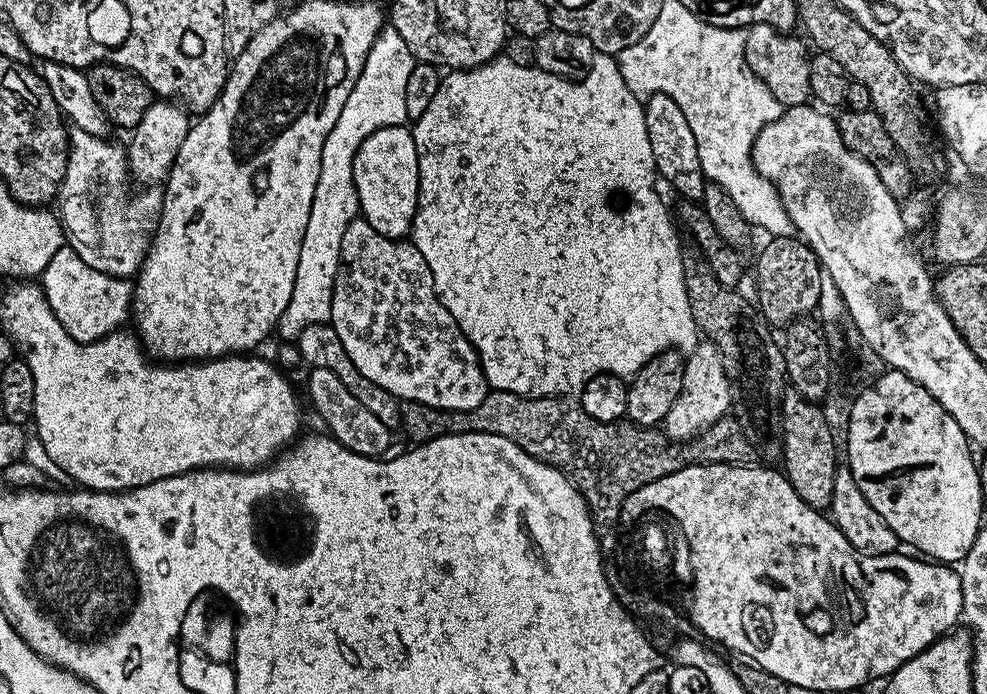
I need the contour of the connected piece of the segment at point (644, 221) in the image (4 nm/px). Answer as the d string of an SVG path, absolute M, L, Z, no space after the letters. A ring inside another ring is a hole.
M596 55L592 69L582 80L564 80L535 66L515 65L507 58L497 58L477 68L449 71L440 81L438 94L434 94L430 106L426 106L426 114L422 114L411 129L414 146L420 155L420 189L410 240L422 258L426 258L430 274L434 274L434 286L442 306L450 310L462 334L466 334L474 346L489 389L527 396L530 400L543 396L568 396L579 393L590 378L603 372L632 378L659 352L696 347L698 329L686 294L680 257L682 243L676 237L678 228L673 213L664 205L656 189L658 173L654 150L650 150L650 134L646 134L644 105L641 97L626 86L617 57Z

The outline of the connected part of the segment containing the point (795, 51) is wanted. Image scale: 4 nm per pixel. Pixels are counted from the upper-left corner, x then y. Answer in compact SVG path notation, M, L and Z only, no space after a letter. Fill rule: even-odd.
M750 24L746 29L746 62L750 70L770 90L774 98L784 108L793 108L799 104L808 104L810 90L810 48L796 34L779 32L769 24ZM809 50L809 52L808 52Z

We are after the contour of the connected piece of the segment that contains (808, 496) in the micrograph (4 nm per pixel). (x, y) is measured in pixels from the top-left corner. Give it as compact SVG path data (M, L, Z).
M789 391L782 401L782 433L784 432L784 465L782 471L790 486L811 508L827 509L834 494L836 436L824 417L819 403L805 400L796 391Z

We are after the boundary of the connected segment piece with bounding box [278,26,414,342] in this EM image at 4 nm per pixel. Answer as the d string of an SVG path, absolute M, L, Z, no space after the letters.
M391 26L381 28L374 46L370 46L370 54L366 54L362 74L358 74L358 82L354 82L354 90L350 90L350 98L346 98L346 106L342 106L342 114L338 114L338 122L334 122L334 130L330 130L322 146L318 186L314 186L310 222L306 222L306 234L298 254L298 274L294 274L294 294L290 294L290 302L286 302L278 325L278 336L288 342L295 342L307 328L327 324L332 319L332 295L340 265L342 234L346 234L346 226L357 219L360 211L354 186L354 154L358 154L358 146L362 146L374 130L409 123L406 82L413 63L412 51L402 42L402 34Z

